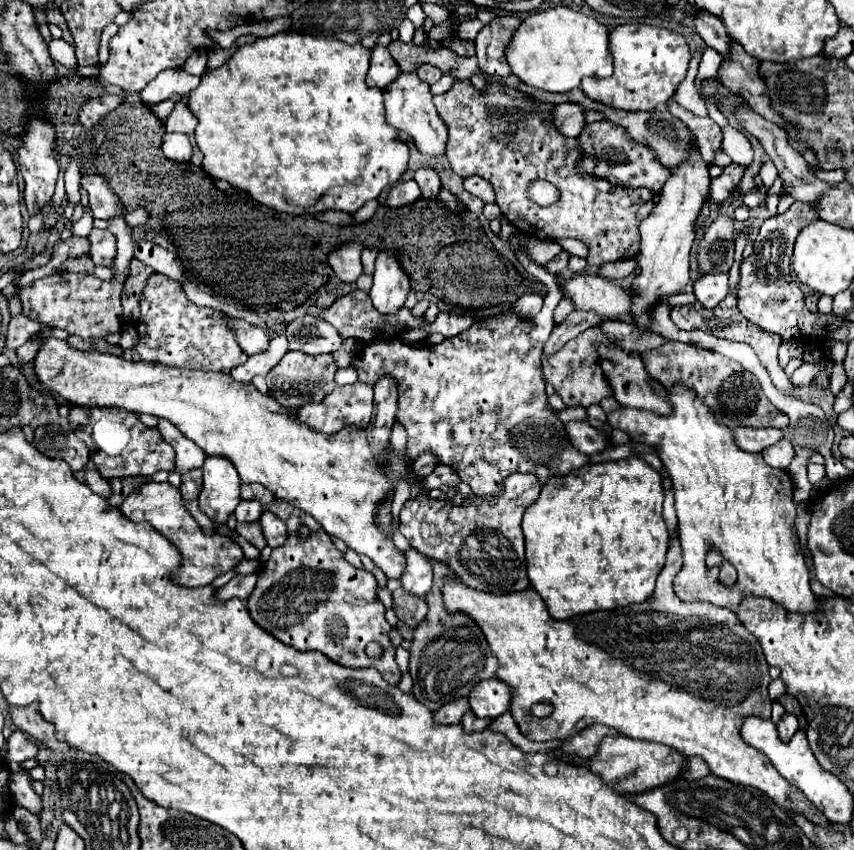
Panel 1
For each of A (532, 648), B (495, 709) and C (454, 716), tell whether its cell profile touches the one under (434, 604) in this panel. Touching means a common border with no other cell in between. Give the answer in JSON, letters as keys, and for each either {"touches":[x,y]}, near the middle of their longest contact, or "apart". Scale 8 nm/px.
{"A":{"touches":[478,627]},"B":{"touches":[479,682]},"C":{"touches":[451,701]}}

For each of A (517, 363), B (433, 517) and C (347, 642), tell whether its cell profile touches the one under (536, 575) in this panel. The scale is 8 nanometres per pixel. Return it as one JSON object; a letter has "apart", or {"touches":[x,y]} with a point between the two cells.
{"A":{"touches":[566,474]},"B":{"touches":[524,537]},"C":"apart"}

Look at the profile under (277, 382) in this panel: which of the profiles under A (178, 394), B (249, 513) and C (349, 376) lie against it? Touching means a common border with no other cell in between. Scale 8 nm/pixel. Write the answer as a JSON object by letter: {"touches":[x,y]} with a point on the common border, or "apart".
{"A":{"touches":[280,402]},"B":"apart","C":{"touches":[334,377]}}

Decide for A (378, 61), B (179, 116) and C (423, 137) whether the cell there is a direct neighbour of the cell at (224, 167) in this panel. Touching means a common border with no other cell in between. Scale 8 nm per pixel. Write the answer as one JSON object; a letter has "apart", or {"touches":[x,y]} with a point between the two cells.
{"A":{"touches":[367,73]},"B":{"touches":[192,115]},"C":{"touches":[385,115]}}

